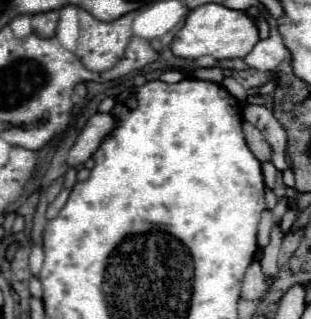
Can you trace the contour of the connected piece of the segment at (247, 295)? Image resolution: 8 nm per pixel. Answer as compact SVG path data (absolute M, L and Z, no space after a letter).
M252 261L252 265L248 267L248 271L244 275L244 281L242 281L242 299L256 301L256 299L262 299L266 295L266 291L268 291L268 283L264 279L260 263Z

